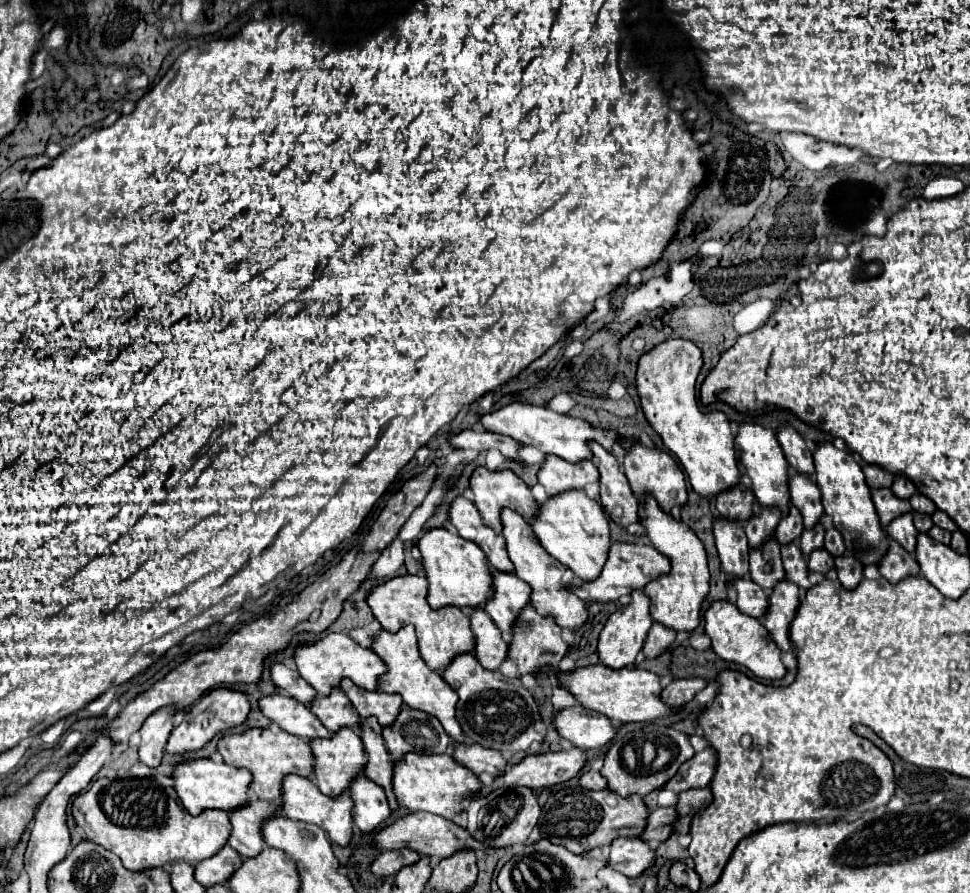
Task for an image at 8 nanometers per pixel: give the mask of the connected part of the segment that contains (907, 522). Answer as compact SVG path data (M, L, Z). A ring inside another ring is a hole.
M902 513L900 517L896 517L888 527L886 527L888 535L894 537L894 541L898 541L906 551L914 551L916 545L916 527L912 523L912 513Z

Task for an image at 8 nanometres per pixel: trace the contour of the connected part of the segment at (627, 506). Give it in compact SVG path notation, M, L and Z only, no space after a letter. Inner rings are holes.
M588 441L588 447L590 447L594 461L598 465L598 471L600 471L600 495L602 495L604 511L608 515L612 515L614 509L620 507L622 515L620 515L618 523L622 527L636 523L638 521L638 499L632 493L620 463L616 461L616 457L610 451L606 451L596 441Z

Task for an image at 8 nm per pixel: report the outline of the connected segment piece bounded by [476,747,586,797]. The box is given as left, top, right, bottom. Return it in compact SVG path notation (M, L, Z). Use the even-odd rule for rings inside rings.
M572 747L568 751L558 751L558 753L526 755L520 763L510 765L502 775L494 777L494 783L490 787L482 787L480 793L476 793L476 797L512 785L524 785L530 789L552 787L576 777L584 763L586 763L586 755L578 747Z

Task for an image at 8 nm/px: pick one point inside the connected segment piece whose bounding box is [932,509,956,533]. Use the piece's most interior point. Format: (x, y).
(941, 519)

